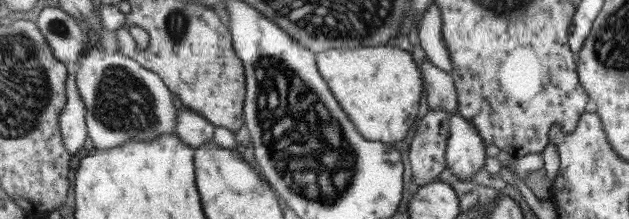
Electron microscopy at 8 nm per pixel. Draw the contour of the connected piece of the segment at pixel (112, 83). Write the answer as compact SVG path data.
M109 49L89 50L80 61L80 68L76 73L78 90L84 99L88 113L88 136L92 140L93 148L113 149L131 141L153 141L166 133L176 133L179 108L175 105L175 99L171 95L170 86L154 70L147 69L142 62L135 58L127 57L121 51L109 51Z

